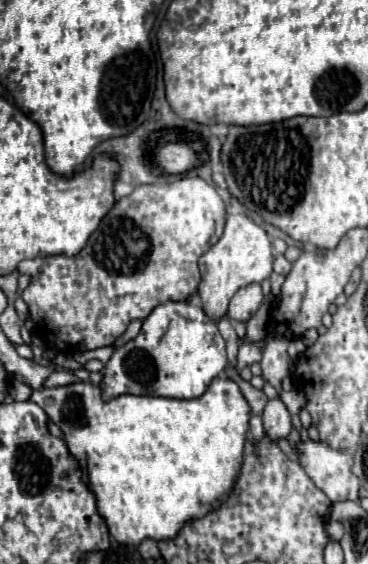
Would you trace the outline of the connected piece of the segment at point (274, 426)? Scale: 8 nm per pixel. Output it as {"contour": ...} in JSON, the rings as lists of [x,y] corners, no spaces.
{"contour":[[[280,396],[268,400],[268,404],[262,412],[262,418],[264,418],[264,432],[268,438],[278,440],[278,438],[288,436],[292,422],[290,422],[290,412],[288,412],[286,404],[280,400]]]}

